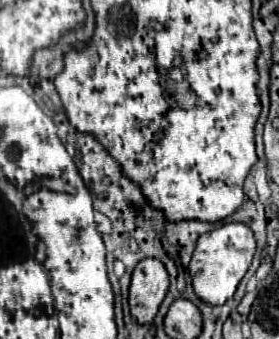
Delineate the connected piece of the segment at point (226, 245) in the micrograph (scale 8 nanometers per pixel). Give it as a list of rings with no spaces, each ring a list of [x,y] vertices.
[[[226,223],[214,231],[200,235],[188,267],[192,275],[194,293],[200,297],[200,301],[208,305],[224,305],[228,299],[232,299],[240,279],[244,277],[252,263],[254,247],[256,247],[254,235],[250,227],[246,227],[244,223]]]

